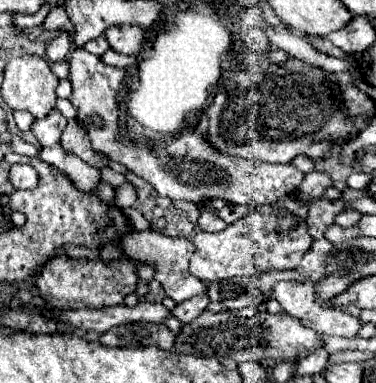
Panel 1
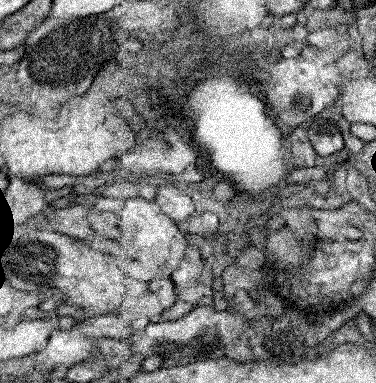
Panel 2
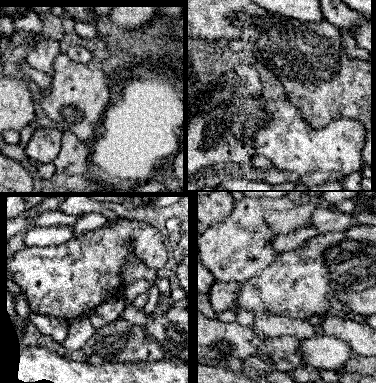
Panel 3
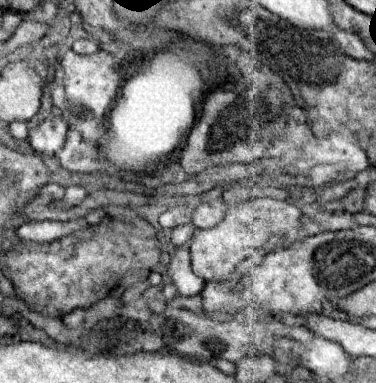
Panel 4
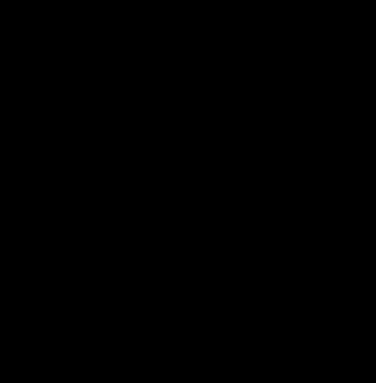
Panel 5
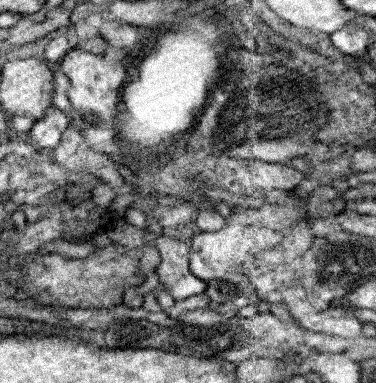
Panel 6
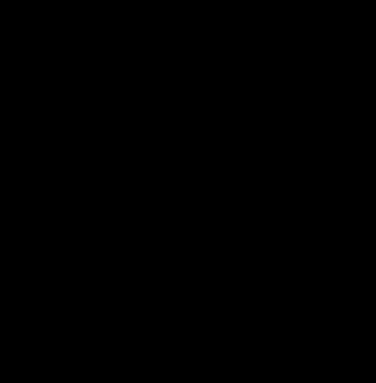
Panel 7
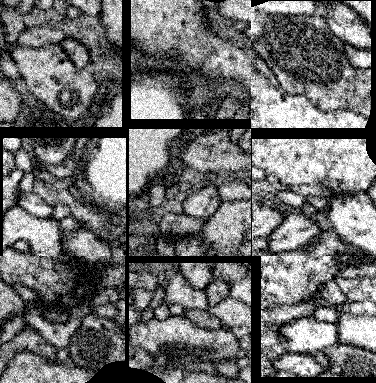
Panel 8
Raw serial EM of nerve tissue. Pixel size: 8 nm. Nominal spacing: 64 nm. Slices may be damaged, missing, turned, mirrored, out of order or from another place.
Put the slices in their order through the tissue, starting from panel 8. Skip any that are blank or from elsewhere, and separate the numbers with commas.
8, 2, 3, 4, 6, 1

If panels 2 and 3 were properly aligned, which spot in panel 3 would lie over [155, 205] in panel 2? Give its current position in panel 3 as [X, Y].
[229, 205]

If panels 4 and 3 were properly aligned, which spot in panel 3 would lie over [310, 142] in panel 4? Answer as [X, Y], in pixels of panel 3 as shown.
[304, 140]

